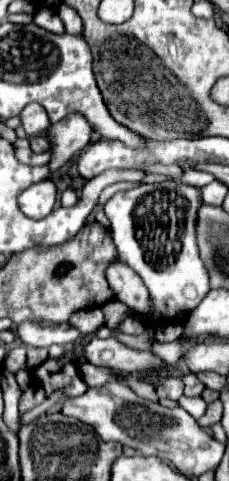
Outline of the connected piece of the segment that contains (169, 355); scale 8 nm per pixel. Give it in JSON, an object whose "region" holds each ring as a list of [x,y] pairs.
{"region":[[[184,333],[178,341],[174,341],[174,343],[154,343],[152,345],[152,351],[154,353],[158,353],[158,357],[162,359],[162,361],[166,361],[170,367],[178,367],[178,361],[180,361],[180,357],[182,357],[182,341],[184,339],[188,339],[188,335]]]}

